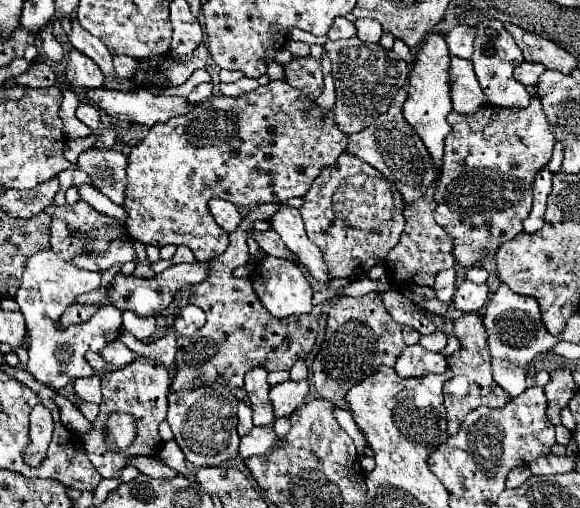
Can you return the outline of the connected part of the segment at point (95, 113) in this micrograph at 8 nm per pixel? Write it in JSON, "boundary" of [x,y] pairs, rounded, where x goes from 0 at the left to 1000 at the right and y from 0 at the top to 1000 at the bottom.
{"boundary":[[[136,203],[133,211],[133,234],[143,238],[153,254],[167,254],[171,250],[171,215],[164,207],[153,207],[153,203]]]}

